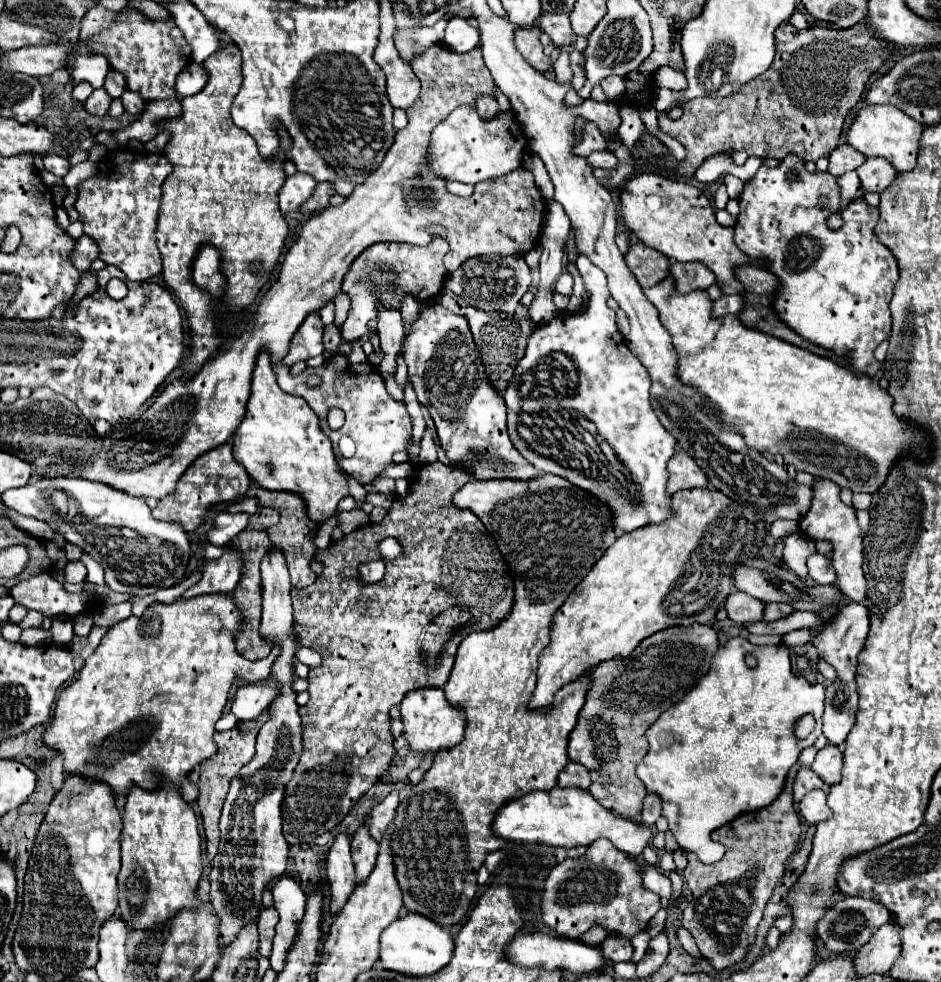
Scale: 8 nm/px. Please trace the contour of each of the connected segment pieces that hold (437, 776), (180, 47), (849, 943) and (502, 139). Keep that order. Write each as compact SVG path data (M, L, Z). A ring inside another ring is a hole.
M517 578L513 608L507 618L503 618L495 628L473 630L463 636L457 648L455 666L451 670L449 682L445 684L445 694L451 704L461 706L467 714L465 738L451 750L439 750L431 768L425 770L423 780L411 788L413 798L407 798L405 804L397 808L397 816L391 824L397 882L403 890L403 902L409 912L419 912L447 926L459 924L475 896L477 872L481 864L489 852L505 846L503 838L497 838L489 830L495 812L513 798L535 790L551 790L557 786L557 776L569 762L567 738L577 724L577 714L583 708L587 688L591 686L591 670L565 684L555 694L553 704L547 708L531 710L529 700L535 692L537 658L547 646L551 618L559 606L563 606L571 590L575 590L579 580L581 578L573 580L569 592L533 592L533 586L527 586Z
M93 6L83 16L81 40L91 40L93 50L105 54L109 66L127 76L127 88L139 92L145 100L177 98L175 76L189 64L191 48L173 18L161 22L149 20L137 10L111 12L103 6Z
M847 896L833 904L827 914L817 922L817 936L819 940L837 954L849 954L855 956L857 950L873 936L873 932L891 920L891 912L881 904L871 898L859 898L859 896Z
M459 106L441 124L435 126L431 134L429 160L435 174L447 180L477 184L521 168L527 148L529 142L523 136L519 120L511 108L497 112L497 116L491 120L483 120L473 106Z

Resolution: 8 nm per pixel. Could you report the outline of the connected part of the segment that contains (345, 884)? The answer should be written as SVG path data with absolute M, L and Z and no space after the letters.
M341 832L327 854L327 880L331 884L331 912L339 912L355 888L355 864L351 858L351 838Z

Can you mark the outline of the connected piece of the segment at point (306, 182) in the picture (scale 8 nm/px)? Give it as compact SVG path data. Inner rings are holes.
M297 172L293 176L287 176L285 184L279 190L279 206L283 212L295 212L303 206L303 202L307 202L311 198L311 194L315 192L315 178L311 178L309 174Z

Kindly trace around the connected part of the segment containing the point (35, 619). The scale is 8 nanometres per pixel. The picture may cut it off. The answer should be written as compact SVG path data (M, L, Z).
M30 610L19 626L21 626L22 630L27 628L37 628L41 625L44 617L45 616L41 612Z

